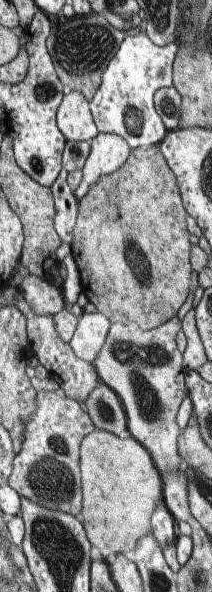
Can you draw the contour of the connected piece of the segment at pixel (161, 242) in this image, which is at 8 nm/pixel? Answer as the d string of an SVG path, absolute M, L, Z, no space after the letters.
M149 145L131 149L127 160L118 168L117 171L108 175L103 175L96 180L96 183L87 191L85 196L78 199L78 217L73 229L72 255L81 276L82 292L89 302L95 304L97 310L103 313L112 323L135 324L139 328L150 331L161 326L169 319L178 316L177 310L185 304L185 298L189 296L191 288L191 263L189 256L191 252L191 234L187 230L187 216L185 207L180 195L178 182L172 167L165 160L164 153L161 152L159 145Z

